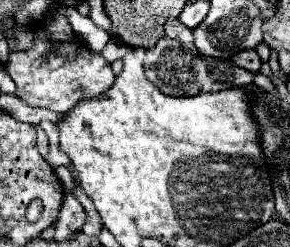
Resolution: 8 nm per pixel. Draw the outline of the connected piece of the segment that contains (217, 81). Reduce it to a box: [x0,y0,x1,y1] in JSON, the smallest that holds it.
[145,37,253,97]

